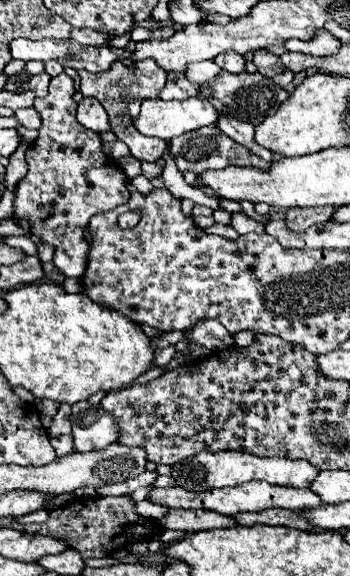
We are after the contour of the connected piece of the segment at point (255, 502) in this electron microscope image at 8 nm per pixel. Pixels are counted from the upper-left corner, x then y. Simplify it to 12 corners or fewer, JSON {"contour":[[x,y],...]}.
{"contour":[[261,480],[213,492],[153,488],[169,508],[205,508],[225,516],[267,508],[323,506],[313,490]]}

